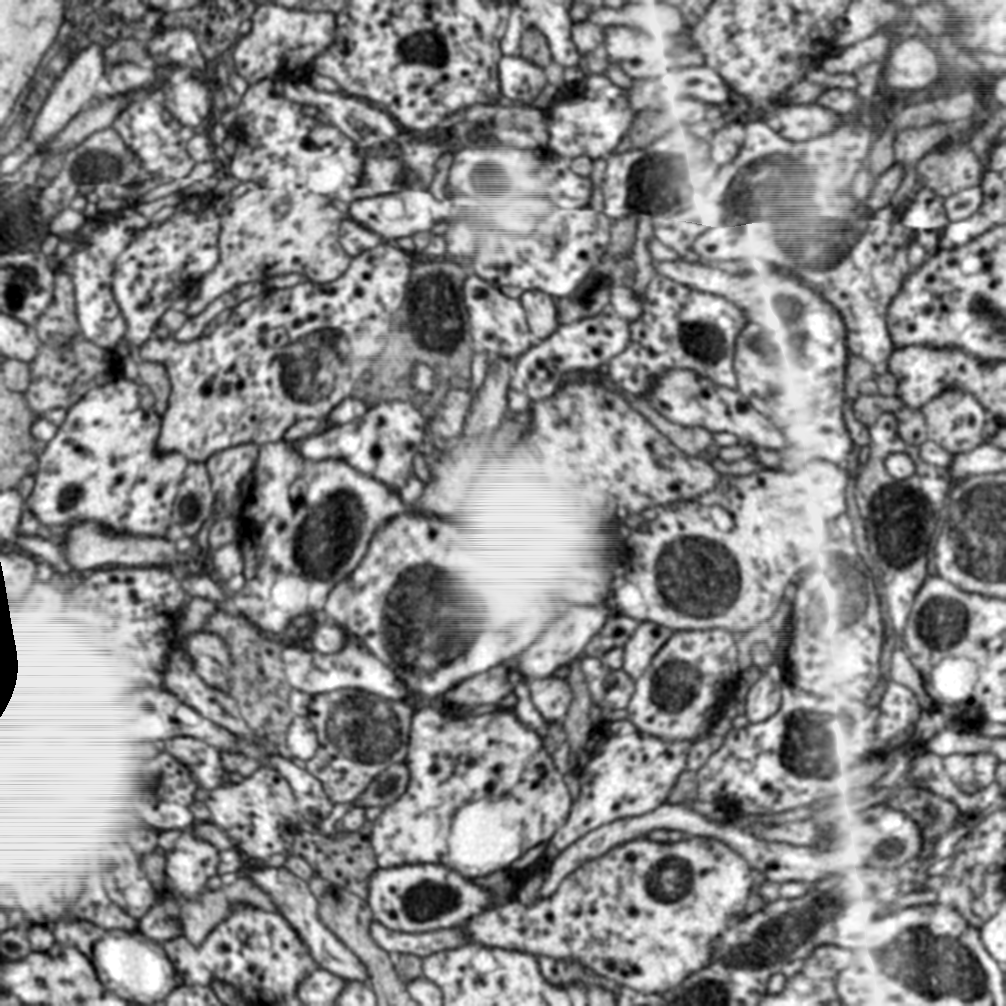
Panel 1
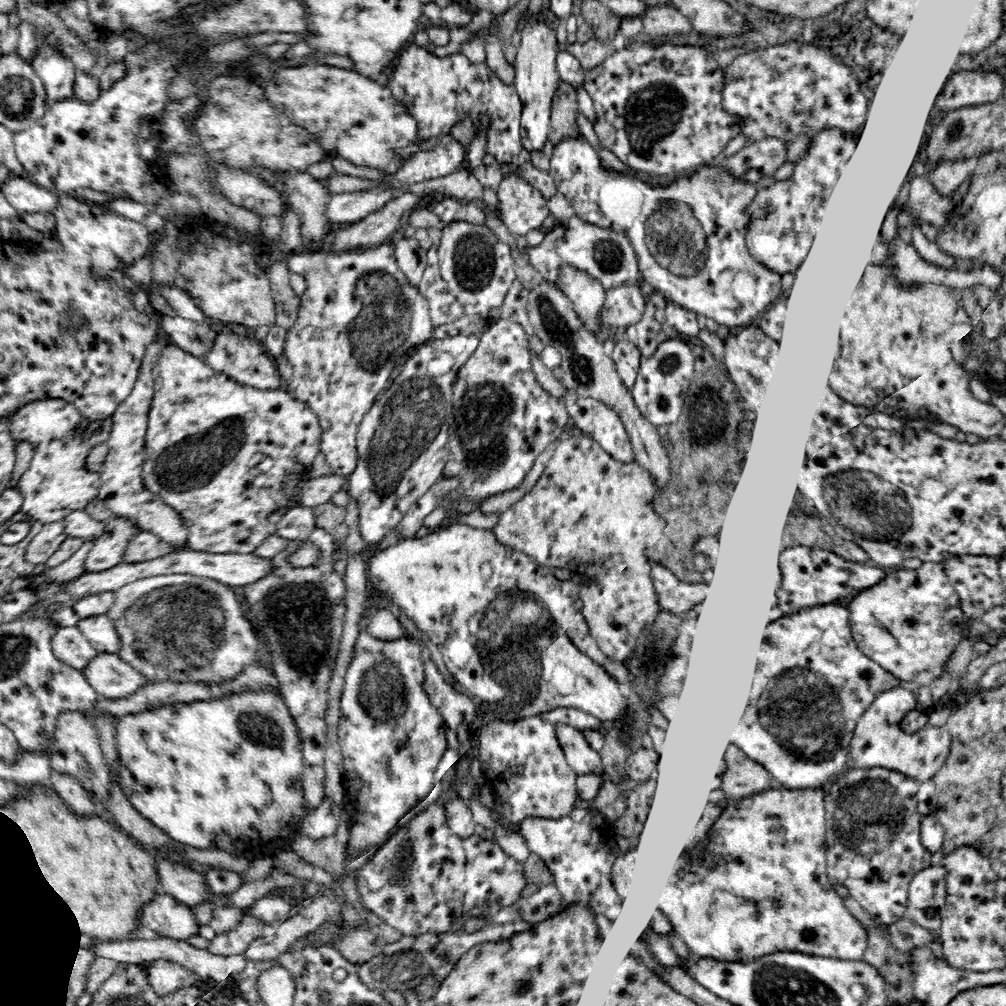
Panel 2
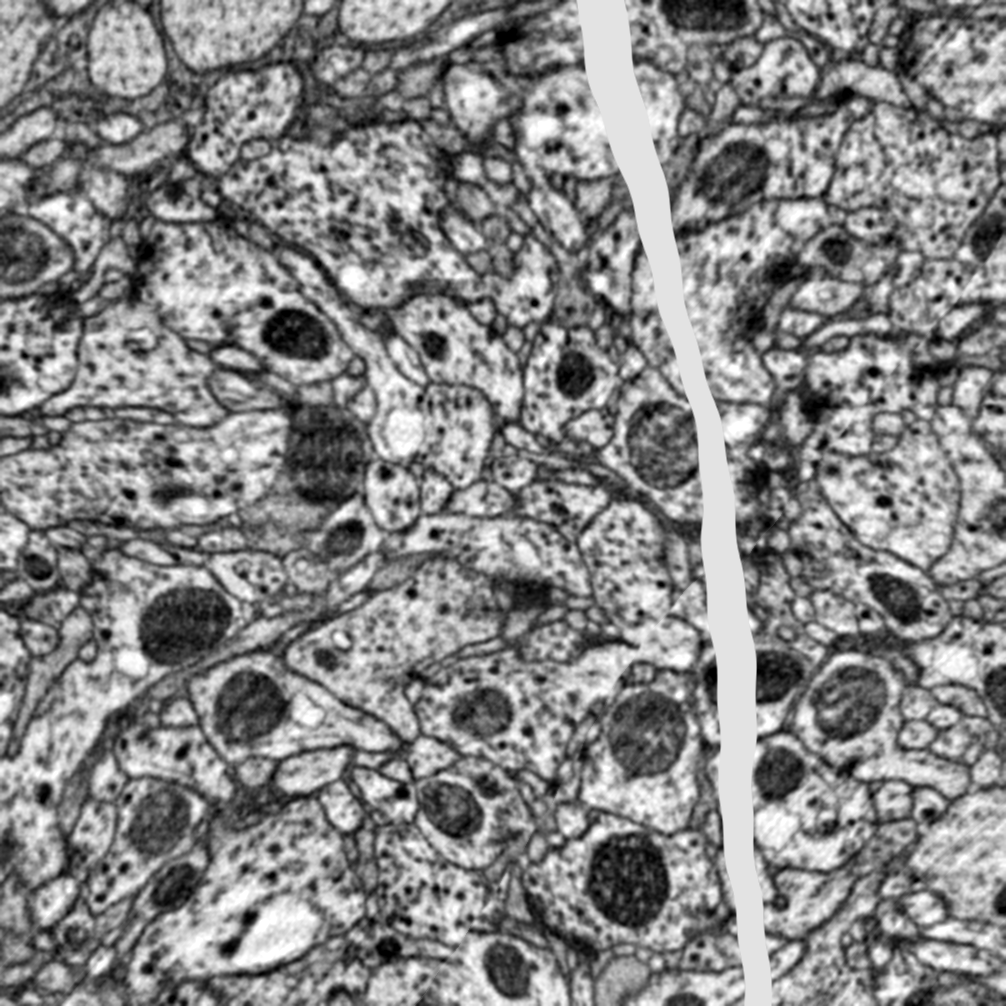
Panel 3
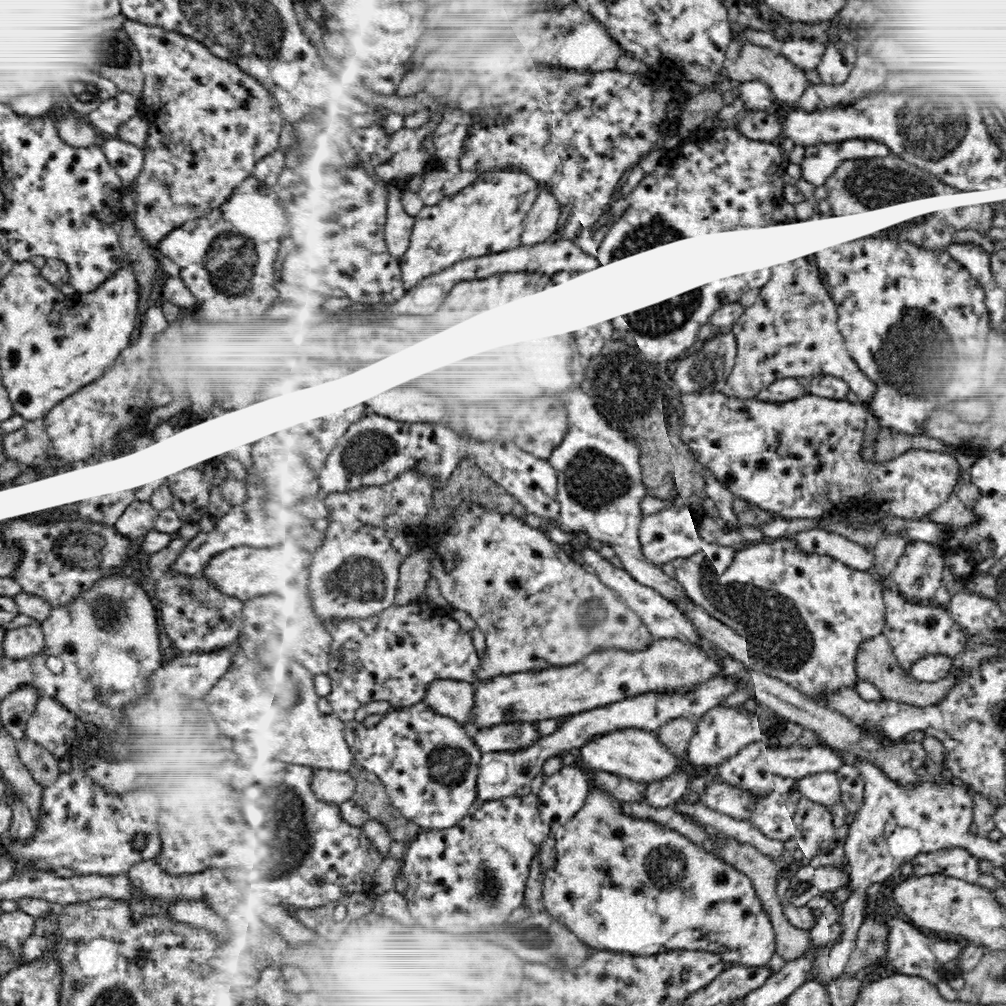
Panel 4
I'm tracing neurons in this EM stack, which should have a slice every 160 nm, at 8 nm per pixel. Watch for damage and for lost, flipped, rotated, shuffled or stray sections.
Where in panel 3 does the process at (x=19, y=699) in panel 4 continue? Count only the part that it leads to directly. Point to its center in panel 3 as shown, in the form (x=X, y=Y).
(x=928, y=806)

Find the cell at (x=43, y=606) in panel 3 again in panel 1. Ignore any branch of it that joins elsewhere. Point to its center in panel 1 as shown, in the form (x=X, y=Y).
(x=192, y=506)

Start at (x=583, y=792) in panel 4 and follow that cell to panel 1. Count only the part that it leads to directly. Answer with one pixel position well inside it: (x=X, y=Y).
(x=550, y=694)

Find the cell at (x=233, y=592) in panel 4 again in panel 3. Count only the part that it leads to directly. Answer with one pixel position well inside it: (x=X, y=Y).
(x=495, y=708)

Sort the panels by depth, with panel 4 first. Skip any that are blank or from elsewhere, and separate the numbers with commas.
4, 3, 1, 2

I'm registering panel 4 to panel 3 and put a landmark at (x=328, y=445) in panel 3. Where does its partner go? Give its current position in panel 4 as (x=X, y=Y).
(x=621, y=378)

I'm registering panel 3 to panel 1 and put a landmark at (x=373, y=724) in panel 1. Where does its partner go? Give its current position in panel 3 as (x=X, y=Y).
(x=175, y=812)

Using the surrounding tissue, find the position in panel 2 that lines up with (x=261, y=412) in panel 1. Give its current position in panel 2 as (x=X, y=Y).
(x=940, y=537)

